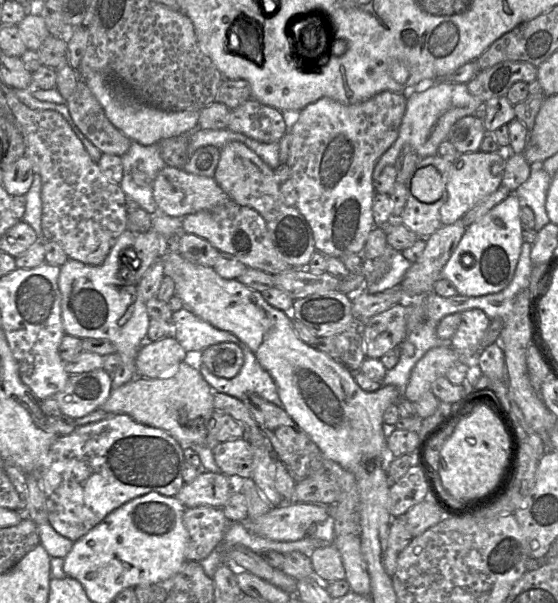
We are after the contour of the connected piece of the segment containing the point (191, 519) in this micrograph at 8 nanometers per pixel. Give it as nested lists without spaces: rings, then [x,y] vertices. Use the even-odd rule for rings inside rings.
[[[198,506],[185,509],[183,524],[188,531],[186,561],[205,559],[223,541],[229,522],[222,508]]]

